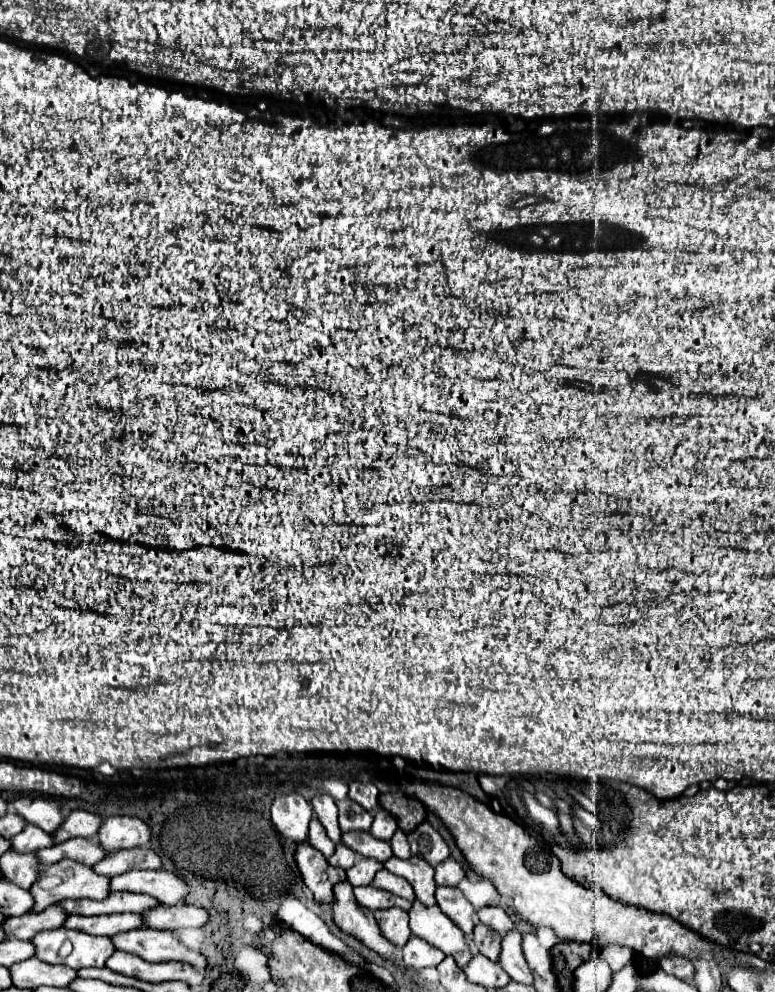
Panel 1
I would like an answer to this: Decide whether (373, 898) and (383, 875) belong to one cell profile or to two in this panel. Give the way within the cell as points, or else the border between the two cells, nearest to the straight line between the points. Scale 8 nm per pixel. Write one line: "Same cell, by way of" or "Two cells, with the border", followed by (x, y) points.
Two cells, with the border (372, 884), (375, 887), (382, 889), (383, 891), (389, 891), (389, 893), (397, 895), (397, 897), (402, 897), (403, 899), (412, 902)

